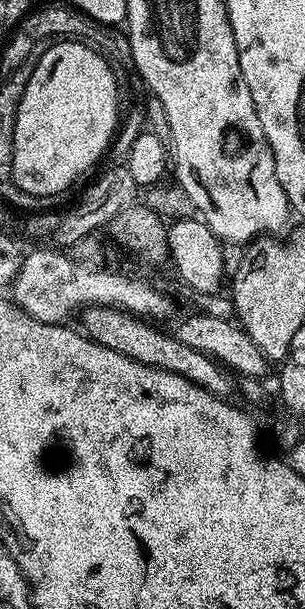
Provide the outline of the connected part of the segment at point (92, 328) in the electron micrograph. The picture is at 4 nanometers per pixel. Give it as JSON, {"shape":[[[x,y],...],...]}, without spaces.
{"shape":[[[93,304],[91,308],[83,309],[79,313],[78,320],[84,323],[82,328],[87,335],[110,350],[118,350],[118,354],[126,354],[151,368],[161,368],[170,374],[195,380],[205,390],[221,398],[231,397],[232,388],[234,392],[233,377],[223,364],[213,360],[211,356],[186,346],[186,342],[177,339],[171,331],[159,332],[156,329],[159,327],[147,319],[134,316],[130,312],[123,312],[120,308],[107,308]]]}

